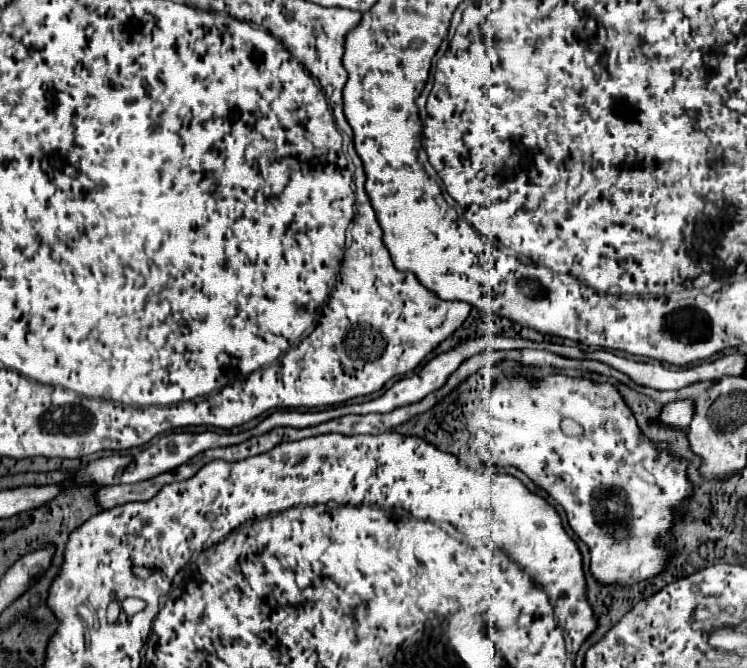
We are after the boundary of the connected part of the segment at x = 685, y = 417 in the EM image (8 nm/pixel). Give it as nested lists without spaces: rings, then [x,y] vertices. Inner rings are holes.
[[[678,401],[678,403],[664,405],[662,411],[660,411],[660,415],[658,415],[658,421],[660,421],[662,425],[672,427],[672,429],[686,431],[686,427],[690,425],[692,413],[694,413],[694,405],[692,405],[692,403]]]

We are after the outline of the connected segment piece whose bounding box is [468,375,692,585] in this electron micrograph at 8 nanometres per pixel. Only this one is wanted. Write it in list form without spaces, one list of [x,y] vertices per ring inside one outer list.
[[[550,375],[550,377],[542,379],[542,383],[526,383],[526,379],[502,377],[490,389],[490,395],[486,399],[482,399],[480,409],[476,409],[476,413],[472,413],[472,417],[468,419],[468,431],[470,431],[470,447],[486,463],[502,465],[502,467],[512,465],[512,467],[524,471],[536,485],[540,485],[544,491],[548,491],[566,509],[570,527],[590,547],[590,555],[592,555],[590,571],[600,583],[630,585],[630,583],[650,579],[650,577],[658,575],[658,571],[662,571],[666,559],[670,557],[670,551],[656,543],[658,533],[668,531],[676,523],[676,519],[682,517],[682,513],[680,513],[682,509],[678,505],[682,505],[686,501],[686,497],[692,495],[692,483],[686,479],[686,461],[678,461],[666,453],[660,455],[658,451],[654,451],[654,443],[650,443],[650,439],[642,439],[642,433],[638,431],[638,425],[634,423],[634,415],[630,415],[630,409],[626,407],[626,403],[622,403],[622,397],[618,397],[618,391],[614,391],[614,387],[590,383],[588,379],[582,379],[582,377],[564,377],[564,375]]]

